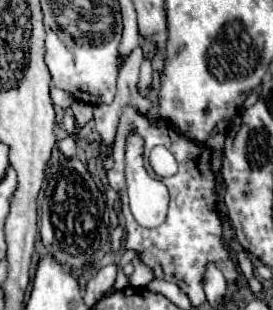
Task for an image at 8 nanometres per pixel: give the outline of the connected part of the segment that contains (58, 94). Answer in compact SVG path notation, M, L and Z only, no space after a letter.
M50 87L50 97L52 97L52 103L56 107L64 107L64 109L70 107L72 101L74 101L74 97L70 93L66 93L66 91L58 89L58 87Z

